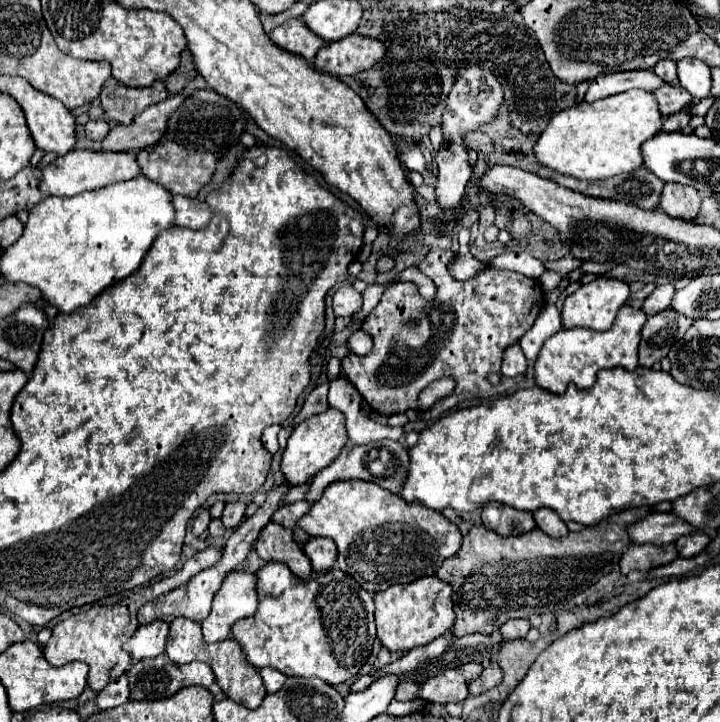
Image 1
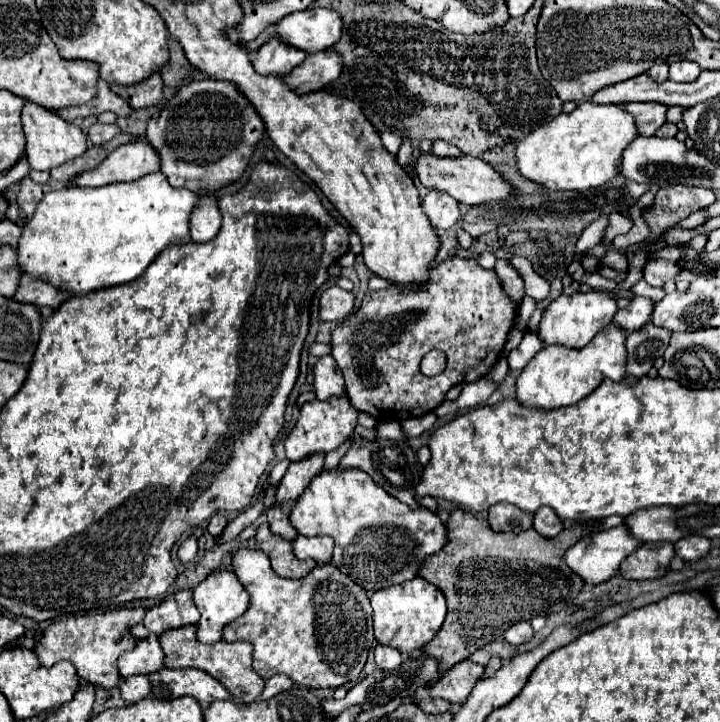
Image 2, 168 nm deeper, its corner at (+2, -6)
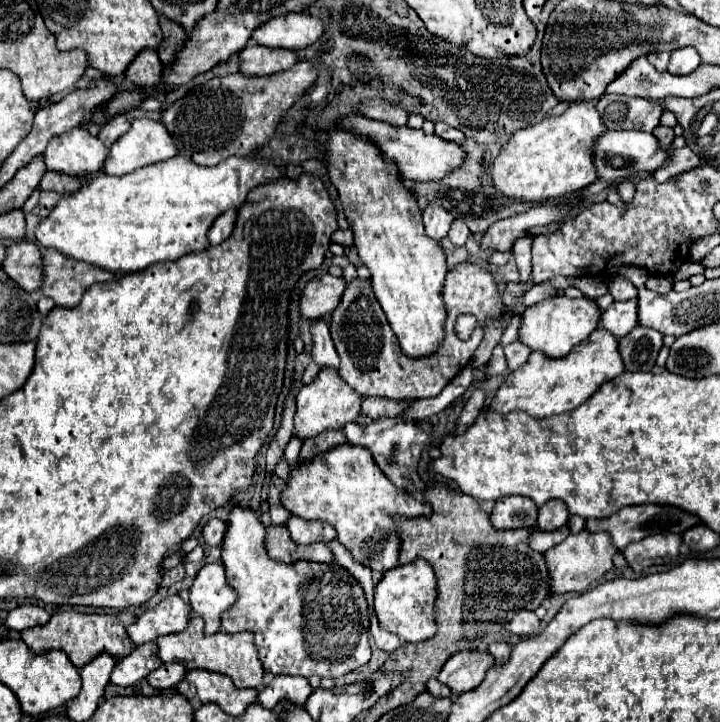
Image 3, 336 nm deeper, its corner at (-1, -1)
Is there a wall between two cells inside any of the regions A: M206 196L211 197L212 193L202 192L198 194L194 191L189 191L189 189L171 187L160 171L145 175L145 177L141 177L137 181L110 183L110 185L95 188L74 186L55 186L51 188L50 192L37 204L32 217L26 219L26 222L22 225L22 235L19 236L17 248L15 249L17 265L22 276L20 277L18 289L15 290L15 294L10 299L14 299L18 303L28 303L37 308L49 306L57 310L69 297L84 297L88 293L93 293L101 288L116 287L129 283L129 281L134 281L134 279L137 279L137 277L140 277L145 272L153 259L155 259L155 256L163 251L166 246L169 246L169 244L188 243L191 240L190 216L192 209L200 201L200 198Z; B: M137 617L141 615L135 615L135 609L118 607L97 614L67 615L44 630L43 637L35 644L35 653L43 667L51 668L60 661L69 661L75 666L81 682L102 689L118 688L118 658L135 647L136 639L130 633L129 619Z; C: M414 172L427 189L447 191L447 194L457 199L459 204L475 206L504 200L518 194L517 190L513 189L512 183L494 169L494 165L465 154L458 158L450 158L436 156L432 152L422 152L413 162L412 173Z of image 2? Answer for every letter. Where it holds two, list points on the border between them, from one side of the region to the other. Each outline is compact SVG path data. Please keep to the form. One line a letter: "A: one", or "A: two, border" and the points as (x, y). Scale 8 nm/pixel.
A: two, border (22, 274), (24, 273), (34, 280), (48, 282), (68, 297)
B: one
C: one

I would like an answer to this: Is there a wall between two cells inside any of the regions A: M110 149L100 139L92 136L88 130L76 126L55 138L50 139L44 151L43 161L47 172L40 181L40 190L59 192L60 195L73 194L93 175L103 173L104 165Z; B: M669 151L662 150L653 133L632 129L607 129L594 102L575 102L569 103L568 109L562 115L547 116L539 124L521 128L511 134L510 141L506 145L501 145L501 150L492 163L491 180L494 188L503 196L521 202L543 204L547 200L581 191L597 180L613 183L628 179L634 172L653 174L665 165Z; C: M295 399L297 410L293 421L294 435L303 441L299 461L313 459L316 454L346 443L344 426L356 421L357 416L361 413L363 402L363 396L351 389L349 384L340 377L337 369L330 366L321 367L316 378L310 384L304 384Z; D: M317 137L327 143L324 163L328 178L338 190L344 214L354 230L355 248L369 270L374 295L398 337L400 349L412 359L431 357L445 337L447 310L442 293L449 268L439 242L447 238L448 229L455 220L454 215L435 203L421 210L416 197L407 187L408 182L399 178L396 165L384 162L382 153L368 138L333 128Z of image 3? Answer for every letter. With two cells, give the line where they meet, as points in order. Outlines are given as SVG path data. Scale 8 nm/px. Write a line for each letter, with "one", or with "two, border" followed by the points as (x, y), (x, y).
A: two, border (47, 170), (53, 169), (65, 175), (70, 175), (82, 183)
B: two, border (607, 130), (592, 145), (592, 159), (597, 179)
C: two, border (342, 429), (326, 429), (303, 441)
D: two, border (422, 210), (423, 231), (438, 243)

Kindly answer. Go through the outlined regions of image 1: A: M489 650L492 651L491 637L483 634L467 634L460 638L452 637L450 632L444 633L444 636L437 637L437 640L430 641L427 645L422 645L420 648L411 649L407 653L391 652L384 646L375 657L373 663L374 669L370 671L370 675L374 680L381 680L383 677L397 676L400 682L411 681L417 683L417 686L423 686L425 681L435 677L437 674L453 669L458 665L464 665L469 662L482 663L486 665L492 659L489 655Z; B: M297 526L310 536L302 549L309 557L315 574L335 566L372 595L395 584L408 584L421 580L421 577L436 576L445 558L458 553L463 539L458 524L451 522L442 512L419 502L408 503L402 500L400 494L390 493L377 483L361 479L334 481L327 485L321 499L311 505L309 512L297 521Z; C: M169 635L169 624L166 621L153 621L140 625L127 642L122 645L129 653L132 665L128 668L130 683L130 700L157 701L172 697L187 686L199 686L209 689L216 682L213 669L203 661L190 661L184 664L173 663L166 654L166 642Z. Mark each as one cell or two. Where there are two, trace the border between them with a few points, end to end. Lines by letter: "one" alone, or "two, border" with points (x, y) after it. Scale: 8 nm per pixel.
A: two, border (402, 654), (392, 662), (374, 669)
B: two, border (310, 537), (328, 536), (334, 542), (336, 549), (334, 565)
C: two, border (165, 652), (157, 656), (132, 662)

